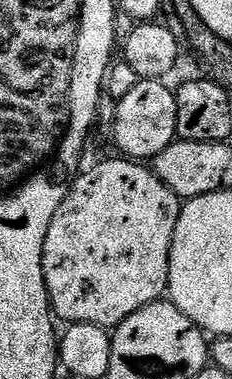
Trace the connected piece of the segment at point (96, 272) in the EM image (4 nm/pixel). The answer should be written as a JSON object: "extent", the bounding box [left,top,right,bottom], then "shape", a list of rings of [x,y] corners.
{"extent":[41,158,183,330],"shape":[[[128,158],[116,159],[105,160],[102,164],[95,165],[90,172],[82,171],[70,184],[69,193],[65,196],[63,206],[59,206],[55,218],[51,218],[51,226],[47,230],[47,238],[43,242],[41,265],[45,275],[45,285],[49,291],[49,302],[58,321],[65,320],[64,322],[69,324],[94,324],[100,328],[112,330],[127,318],[131,318],[131,314],[135,314],[135,310],[143,310],[143,306],[162,299],[169,287],[169,255],[183,201],[171,190],[167,190],[167,186],[163,186],[161,179],[153,173],[152,167]]]}

